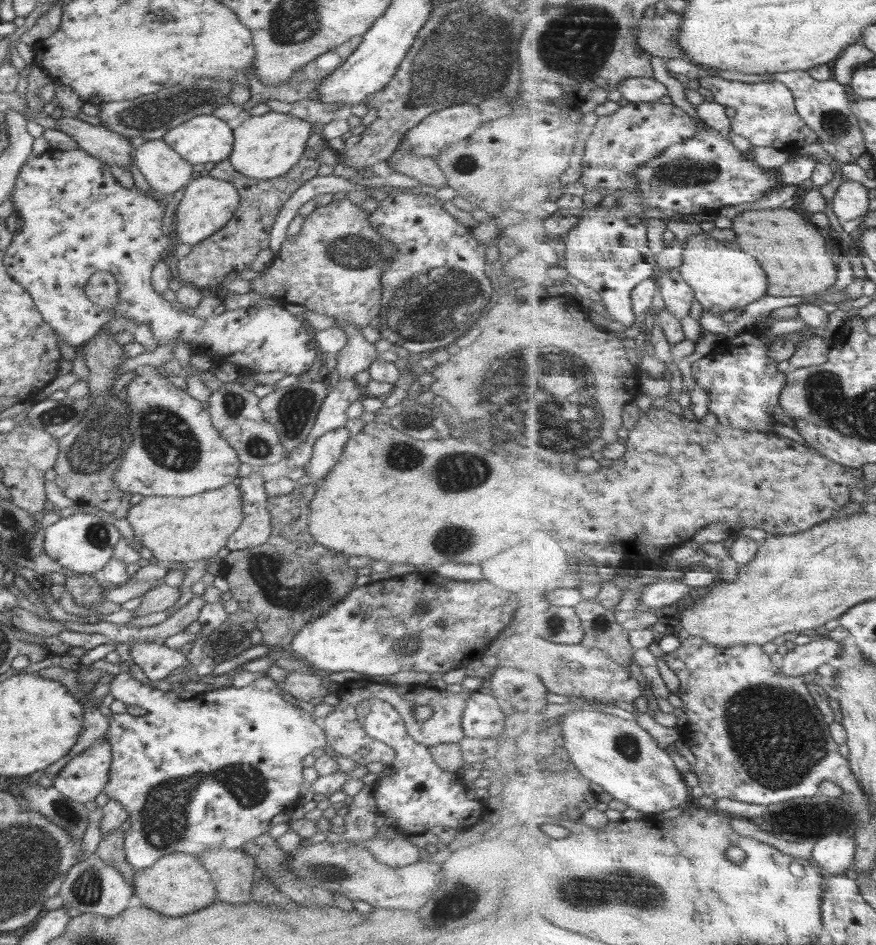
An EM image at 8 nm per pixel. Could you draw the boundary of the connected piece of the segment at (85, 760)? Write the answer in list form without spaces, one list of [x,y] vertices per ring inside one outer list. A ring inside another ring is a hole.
[[[95,742],[60,770],[52,786],[68,798],[81,803],[92,802],[108,784],[111,763],[109,742]]]

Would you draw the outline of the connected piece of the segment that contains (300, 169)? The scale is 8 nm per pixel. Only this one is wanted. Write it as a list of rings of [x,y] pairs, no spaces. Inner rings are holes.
[[[313,131],[305,144],[300,161],[286,174],[268,180],[256,180],[256,178],[244,176],[234,170],[228,159],[217,162],[210,172],[210,176],[228,181],[236,188],[239,194],[239,206],[226,226],[192,247],[192,252],[180,261],[172,262],[176,279],[183,284],[191,285],[204,294],[217,295],[224,292],[224,288],[221,287],[222,280],[234,279],[238,273],[251,270],[251,265],[256,260],[258,253],[269,248],[270,234],[283,204],[292,197],[292,193],[300,185],[317,175],[318,168],[323,165],[318,158],[326,146],[326,140],[320,131]]]

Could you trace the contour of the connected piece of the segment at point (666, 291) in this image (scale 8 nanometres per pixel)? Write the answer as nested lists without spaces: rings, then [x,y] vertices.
[[[672,268],[657,280],[666,304],[665,308],[681,319],[686,318],[697,298],[694,288],[684,279],[681,268]]]

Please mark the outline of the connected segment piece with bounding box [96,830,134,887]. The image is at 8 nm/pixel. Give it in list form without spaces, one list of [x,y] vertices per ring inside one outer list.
[[[121,830],[114,832],[110,836],[102,836],[96,855],[100,857],[108,866],[116,868],[124,877],[124,880],[134,887],[134,872],[133,868],[124,854],[124,834]]]

